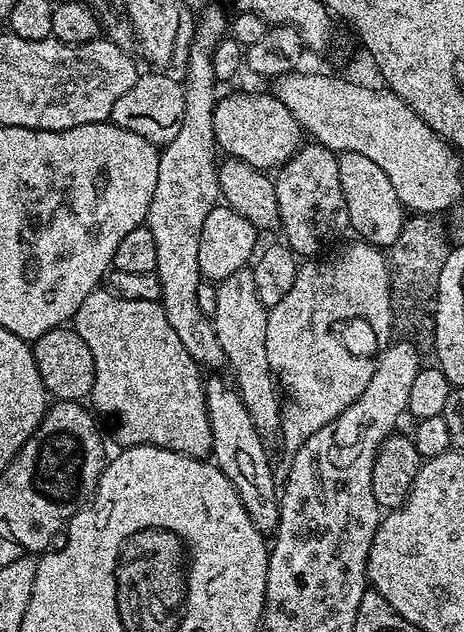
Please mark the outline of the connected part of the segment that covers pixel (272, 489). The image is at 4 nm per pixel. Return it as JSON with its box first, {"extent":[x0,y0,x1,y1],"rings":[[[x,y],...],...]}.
{"extent":[205,377,281,536],"rings":[[[208,377],[205,382],[205,404],[207,405],[207,415],[209,416],[209,424],[211,425],[211,435],[213,436],[213,461],[216,466],[218,466],[221,472],[225,472],[225,476],[233,484],[233,488],[237,492],[237,496],[241,496],[241,504],[245,508],[245,512],[249,512],[249,520],[253,520],[255,527],[264,536],[274,535],[275,529],[279,526],[279,500],[281,497],[280,491],[277,489],[277,482],[275,486],[275,474],[271,471],[271,462],[267,459],[267,450],[263,447],[263,440],[261,437],[261,431],[258,426],[256,426],[255,421],[251,418],[251,413],[245,408],[245,404],[242,399],[239,398],[239,393],[236,387],[232,385],[230,381],[228,383],[223,378],[210,378]]]}

